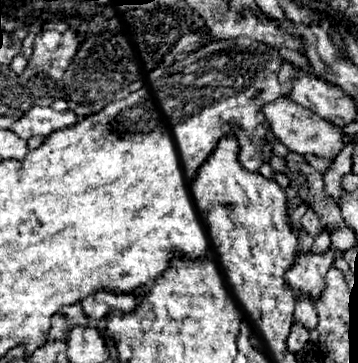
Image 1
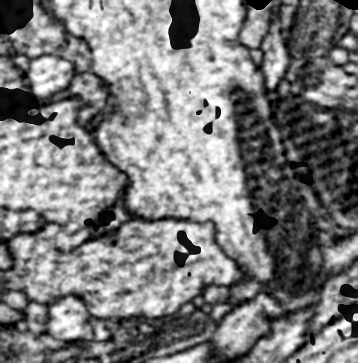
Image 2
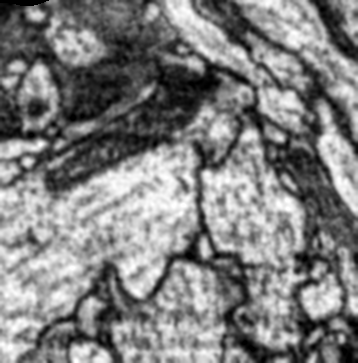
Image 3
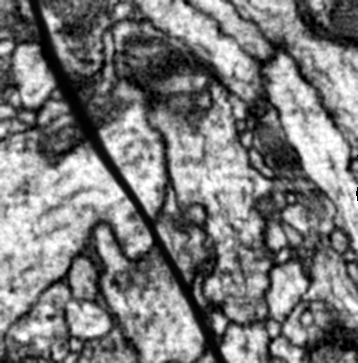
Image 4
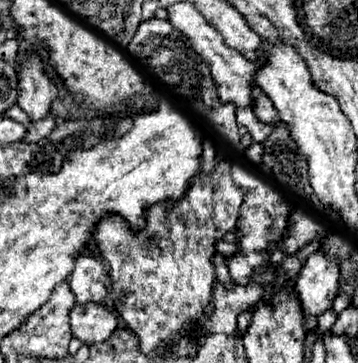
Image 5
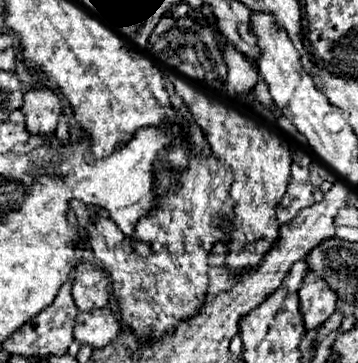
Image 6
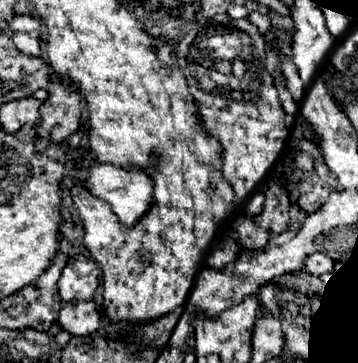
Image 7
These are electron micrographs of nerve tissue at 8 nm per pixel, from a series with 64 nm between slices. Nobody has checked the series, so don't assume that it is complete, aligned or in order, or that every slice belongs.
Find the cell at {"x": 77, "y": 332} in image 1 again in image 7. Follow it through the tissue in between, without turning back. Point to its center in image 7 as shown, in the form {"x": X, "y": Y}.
{"x": 79, "y": 319}

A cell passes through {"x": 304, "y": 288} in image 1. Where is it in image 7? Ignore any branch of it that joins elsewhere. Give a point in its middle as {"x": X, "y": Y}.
{"x": 268, "y": 341}

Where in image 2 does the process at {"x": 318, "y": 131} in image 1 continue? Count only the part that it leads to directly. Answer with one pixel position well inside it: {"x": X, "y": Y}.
{"x": 236, "y": 334}

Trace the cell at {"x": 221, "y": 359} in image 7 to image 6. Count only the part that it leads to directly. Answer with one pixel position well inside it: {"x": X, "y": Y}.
{"x": 272, "y": 333}

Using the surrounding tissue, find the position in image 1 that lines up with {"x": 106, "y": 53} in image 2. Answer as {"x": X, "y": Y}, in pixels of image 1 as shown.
{"x": 56, "y": 291}

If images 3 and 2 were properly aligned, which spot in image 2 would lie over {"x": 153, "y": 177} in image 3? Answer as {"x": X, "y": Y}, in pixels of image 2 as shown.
{"x": 216, "y": 176}

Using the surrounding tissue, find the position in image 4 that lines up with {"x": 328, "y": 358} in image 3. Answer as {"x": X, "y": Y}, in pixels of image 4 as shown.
{"x": 293, "y": 338}

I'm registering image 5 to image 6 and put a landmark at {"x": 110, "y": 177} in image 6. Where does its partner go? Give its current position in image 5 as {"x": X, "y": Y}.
{"x": 111, "y": 165}

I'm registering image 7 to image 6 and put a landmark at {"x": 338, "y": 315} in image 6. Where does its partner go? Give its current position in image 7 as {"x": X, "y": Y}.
{"x": 287, "y": 354}

